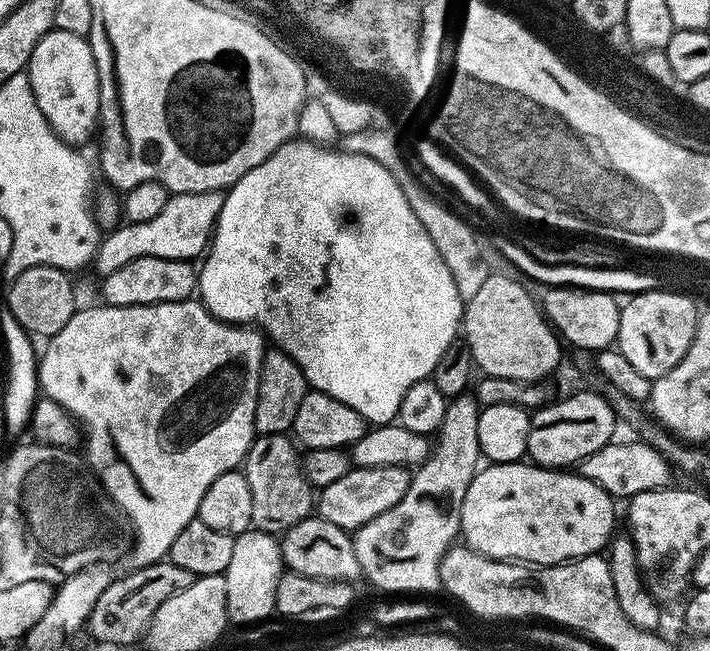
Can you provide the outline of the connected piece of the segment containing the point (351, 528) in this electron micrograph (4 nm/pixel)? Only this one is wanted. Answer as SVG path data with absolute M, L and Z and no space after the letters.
M402 466L349 467L342 478L319 489L314 500L315 515L326 522L334 522L334 526L349 534L355 533L356 529L366 526L366 522L378 518L378 514L386 514L390 506L398 506L411 481L412 472Z

